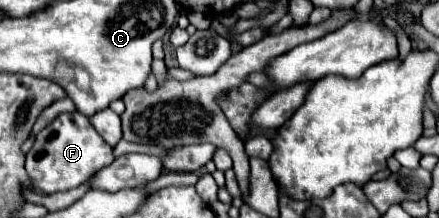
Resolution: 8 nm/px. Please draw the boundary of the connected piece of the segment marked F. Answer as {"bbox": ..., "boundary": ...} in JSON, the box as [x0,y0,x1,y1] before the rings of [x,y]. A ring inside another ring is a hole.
{"bbox":[25,111,113,195],"boundary":[[[73,111],[57,115],[43,131],[37,133],[35,143],[25,159],[25,171],[31,179],[31,187],[49,195],[79,187],[95,171],[111,165],[113,159],[113,149],[103,141],[95,127],[91,127],[91,121],[83,113]]]}

